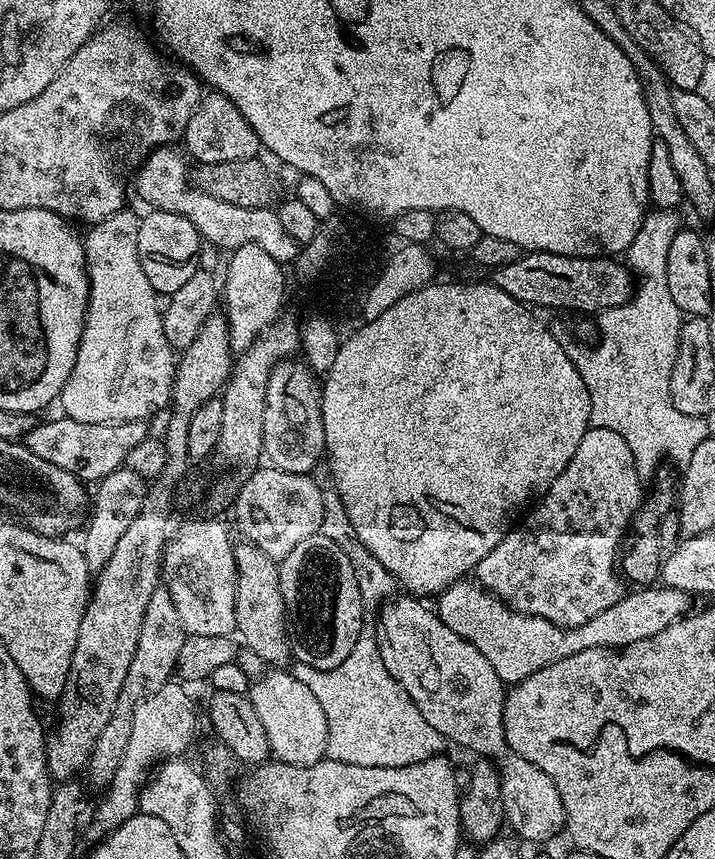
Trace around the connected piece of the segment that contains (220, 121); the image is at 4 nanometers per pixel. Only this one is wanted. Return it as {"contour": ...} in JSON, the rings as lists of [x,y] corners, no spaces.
{"contour":[[[213,91],[201,95],[196,107],[193,108],[190,122],[186,122],[182,144],[188,147],[187,155],[192,155],[197,165],[254,160],[262,152],[258,134],[254,134],[250,122],[246,122],[238,106],[234,106],[234,102],[230,102],[230,98],[226,98],[221,92]]]}

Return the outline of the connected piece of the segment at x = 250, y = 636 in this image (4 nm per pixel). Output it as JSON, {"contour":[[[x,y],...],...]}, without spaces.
{"contour":[[[240,542],[232,549],[236,559],[236,589],[234,590],[234,618],[236,619],[235,635],[240,636],[239,643],[245,648],[254,650],[266,666],[272,664],[287,665],[293,659],[292,646],[288,642],[288,626],[284,619],[284,603],[280,593],[280,570],[277,561],[266,555],[258,546]]]}

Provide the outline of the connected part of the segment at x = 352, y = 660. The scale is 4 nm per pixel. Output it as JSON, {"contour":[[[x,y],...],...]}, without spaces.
{"contour":[[[365,618],[360,623],[360,633],[354,642],[354,650],[334,670],[318,670],[314,666],[293,663],[292,676],[300,684],[305,684],[307,695],[318,698],[322,702],[322,714],[326,714],[328,723],[327,759],[346,762],[354,766],[406,766],[419,760],[428,760],[441,751],[442,737],[426,718],[414,706],[410,694],[402,690],[400,683],[392,677],[390,670],[380,657],[380,641],[377,629],[371,619]]]}

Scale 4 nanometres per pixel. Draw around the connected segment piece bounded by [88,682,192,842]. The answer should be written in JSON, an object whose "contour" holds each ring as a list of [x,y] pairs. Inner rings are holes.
{"contour":[[[169,682],[154,694],[150,694],[134,710],[134,722],[130,722],[130,742],[114,778],[108,781],[104,797],[92,816],[92,825],[88,836],[92,842],[112,832],[122,822],[137,815],[140,806],[140,790],[149,779],[150,773],[161,762],[179,757],[188,748],[192,740],[192,700],[188,697],[185,685],[180,682]],[[108,792],[108,793],[107,793]]]}

